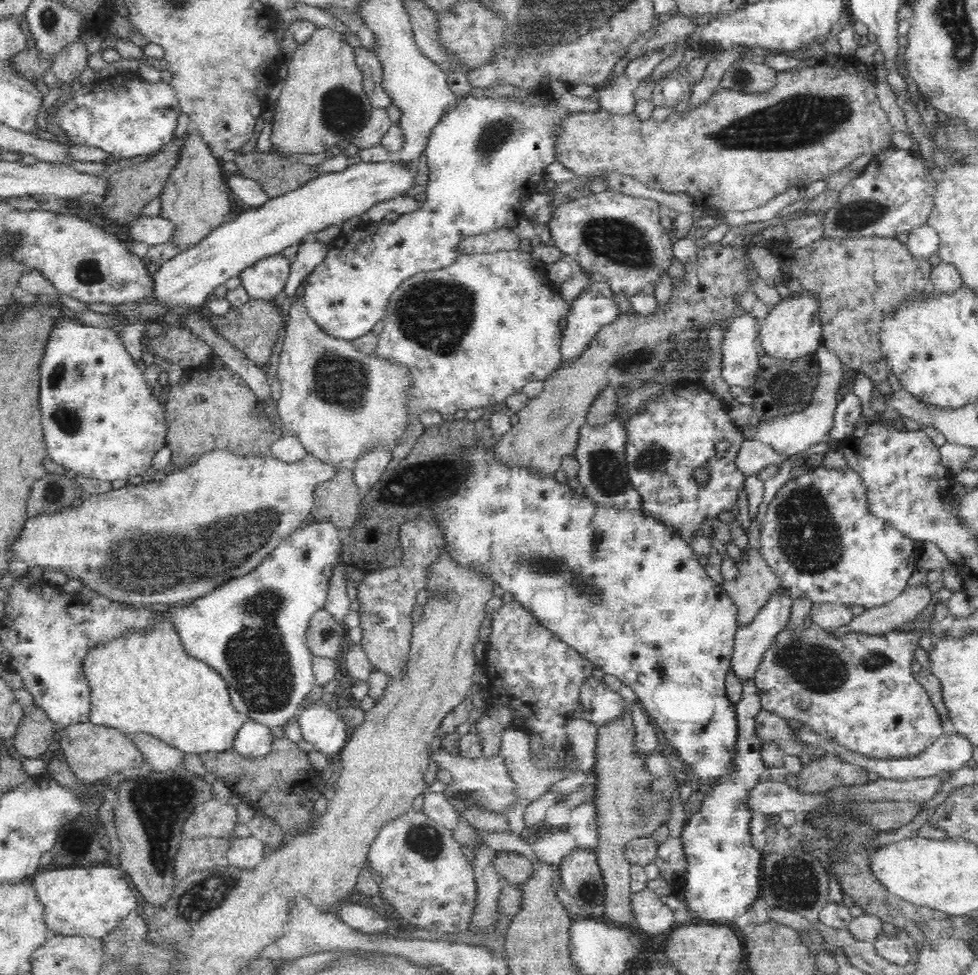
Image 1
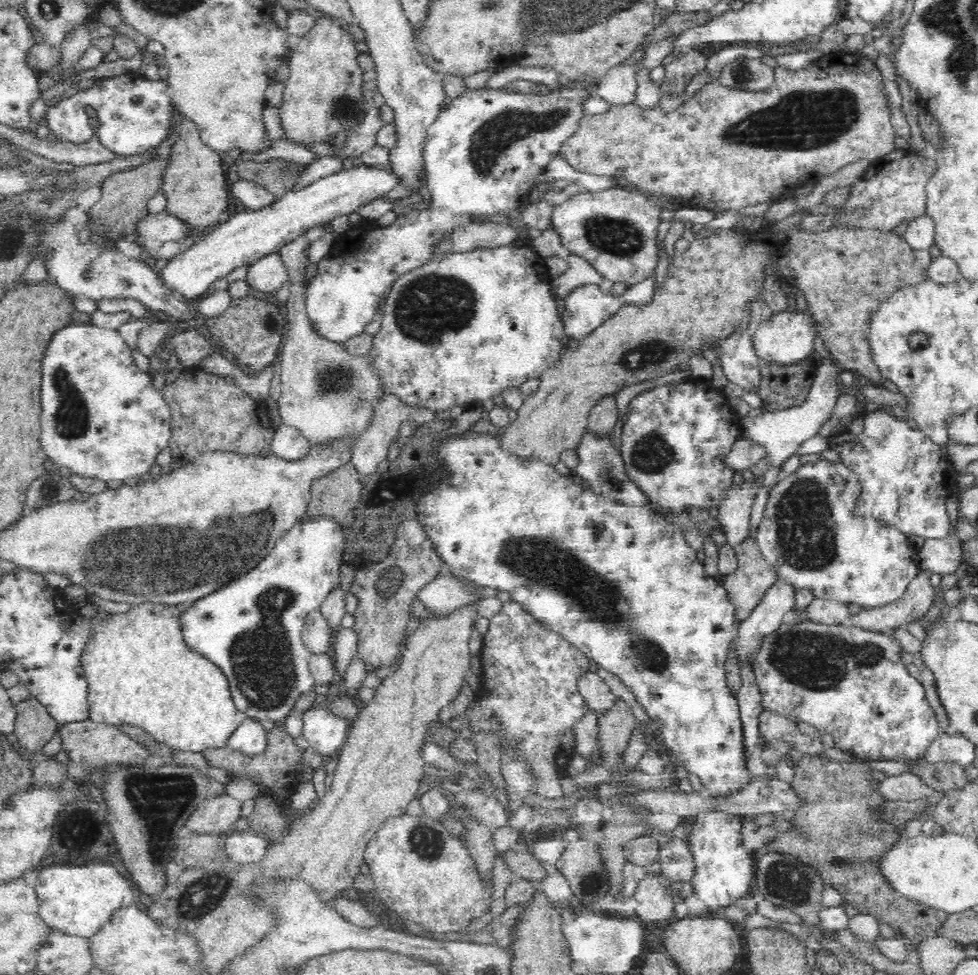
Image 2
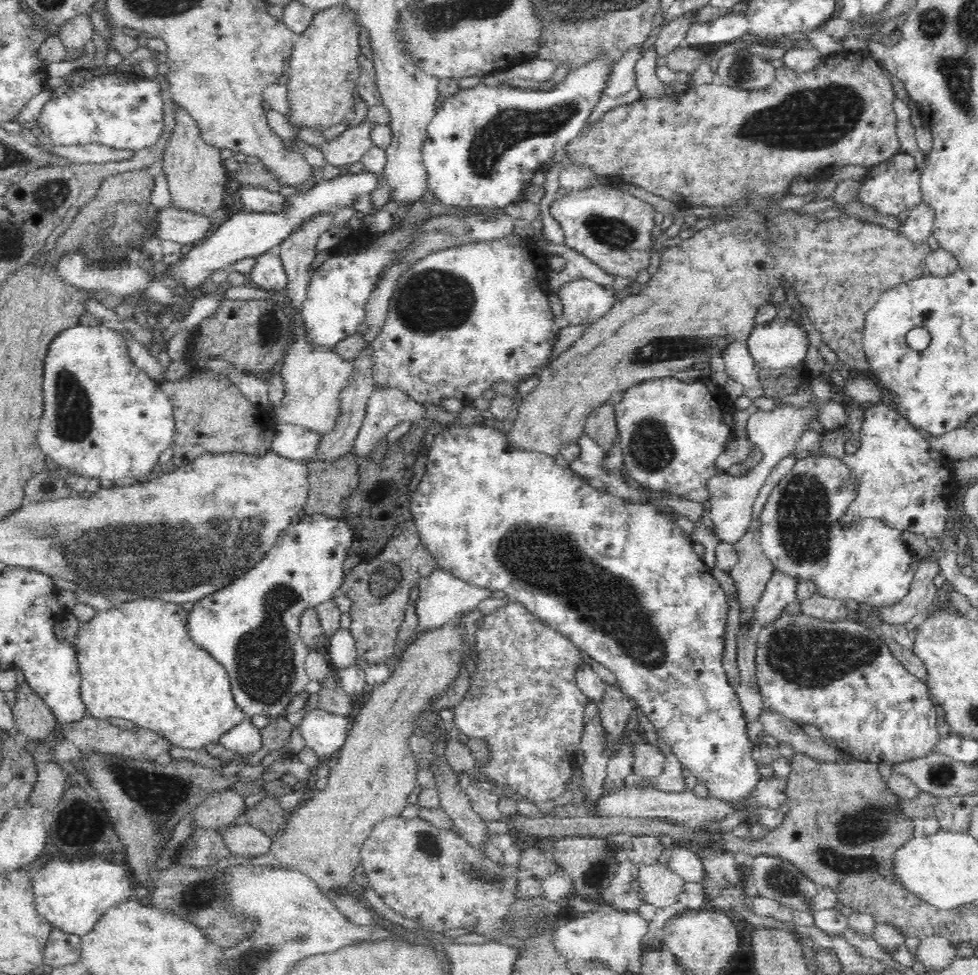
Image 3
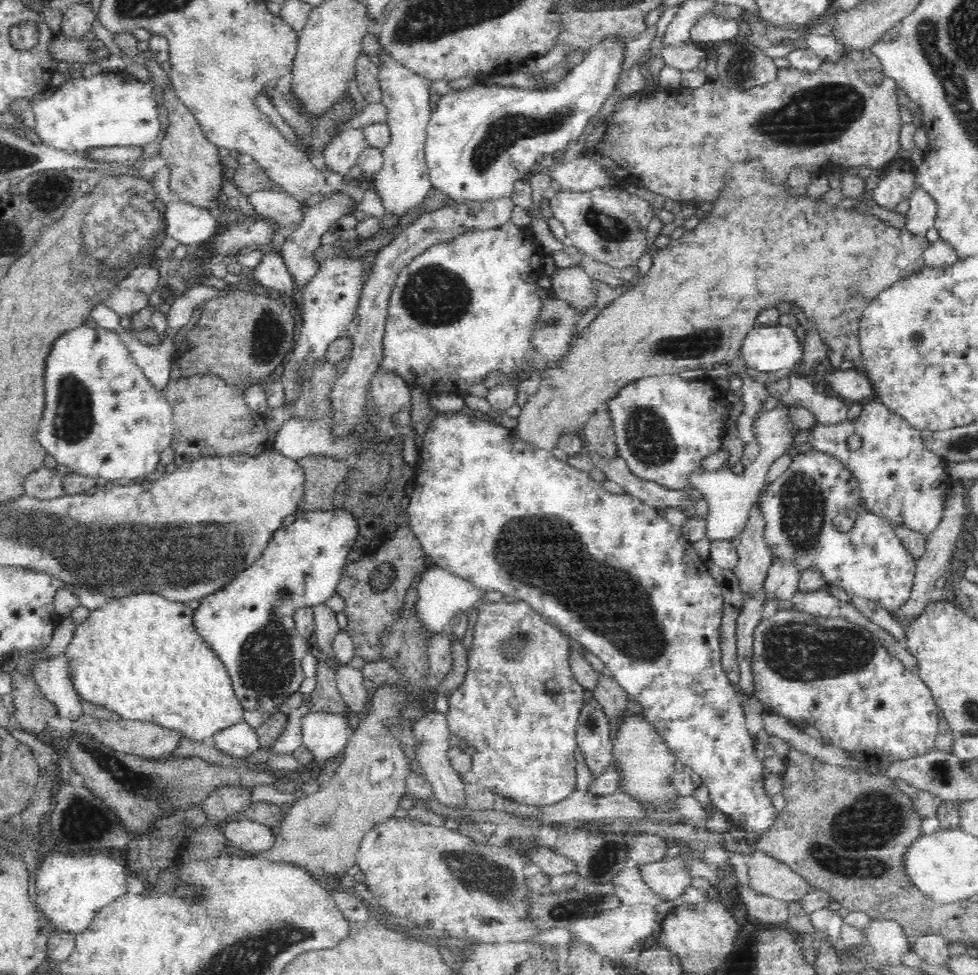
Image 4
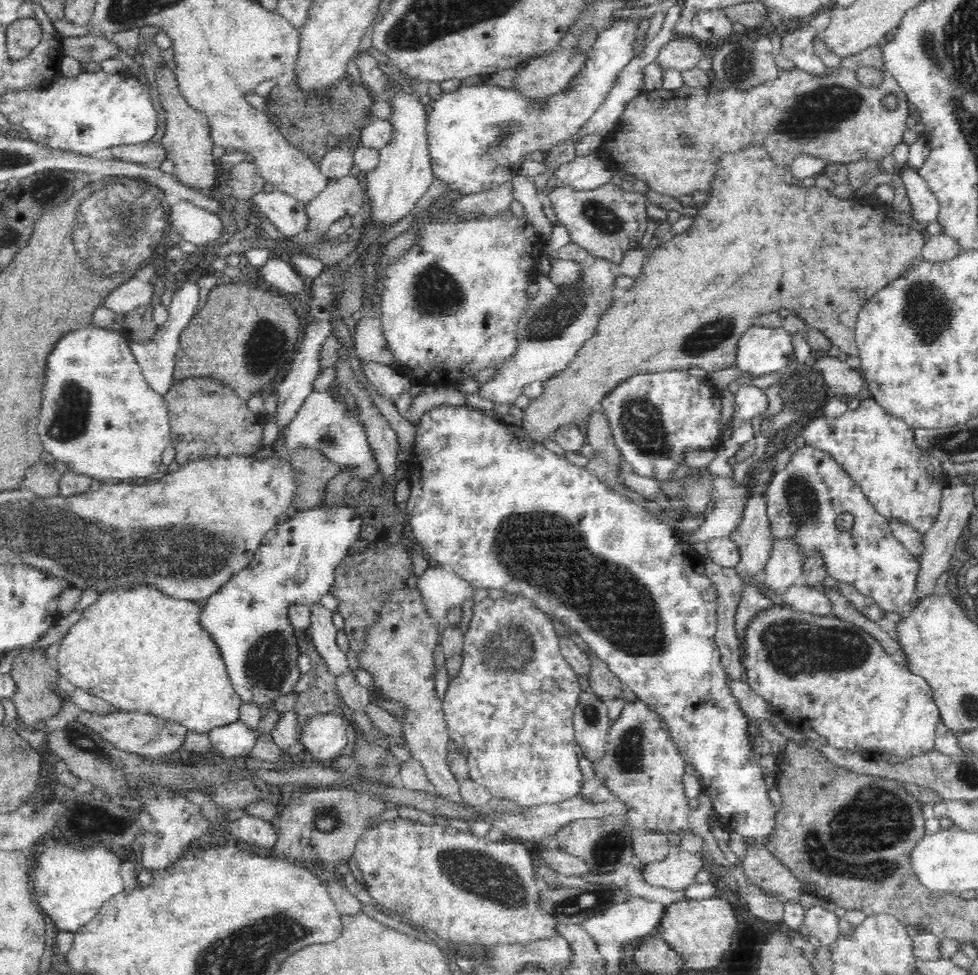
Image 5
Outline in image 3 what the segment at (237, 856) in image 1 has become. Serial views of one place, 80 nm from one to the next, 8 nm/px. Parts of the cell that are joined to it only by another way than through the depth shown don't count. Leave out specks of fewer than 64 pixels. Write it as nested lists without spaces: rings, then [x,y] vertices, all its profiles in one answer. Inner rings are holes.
[[[252,823],[232,824],[223,828],[223,839],[231,854],[250,858],[266,854],[274,837],[266,834],[258,825]]]

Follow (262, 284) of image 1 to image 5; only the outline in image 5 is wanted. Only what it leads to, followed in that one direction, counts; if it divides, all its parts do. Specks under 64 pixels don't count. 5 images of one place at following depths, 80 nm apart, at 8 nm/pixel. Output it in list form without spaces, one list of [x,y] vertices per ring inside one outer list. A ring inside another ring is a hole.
[[[279,255],[273,256],[259,269],[261,280],[268,286],[274,286],[287,295],[302,294],[312,284],[303,278],[291,264],[280,259]]]

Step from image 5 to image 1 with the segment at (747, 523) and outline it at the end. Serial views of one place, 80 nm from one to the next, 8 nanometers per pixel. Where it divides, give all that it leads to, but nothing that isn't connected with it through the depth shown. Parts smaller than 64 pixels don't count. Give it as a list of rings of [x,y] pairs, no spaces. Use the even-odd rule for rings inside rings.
[[[754,546],[745,548],[737,565],[736,576],[724,580],[722,585],[737,607],[738,625],[746,626],[772,592],[781,586],[781,580]]]

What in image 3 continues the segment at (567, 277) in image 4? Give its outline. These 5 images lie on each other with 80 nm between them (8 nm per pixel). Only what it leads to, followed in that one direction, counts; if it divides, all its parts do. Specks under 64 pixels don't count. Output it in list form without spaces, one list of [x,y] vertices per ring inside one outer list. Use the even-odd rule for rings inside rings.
[[[574,278],[564,282],[557,295],[563,304],[562,319],[568,326],[588,326],[618,300],[608,288],[588,278]]]

